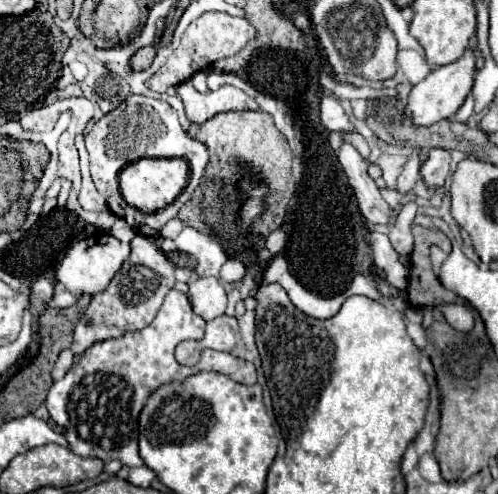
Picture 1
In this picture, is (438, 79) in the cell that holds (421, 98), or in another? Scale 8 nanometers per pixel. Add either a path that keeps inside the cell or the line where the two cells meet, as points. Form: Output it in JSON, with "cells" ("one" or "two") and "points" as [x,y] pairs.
{"cells":"one","points":[[427,87]]}

